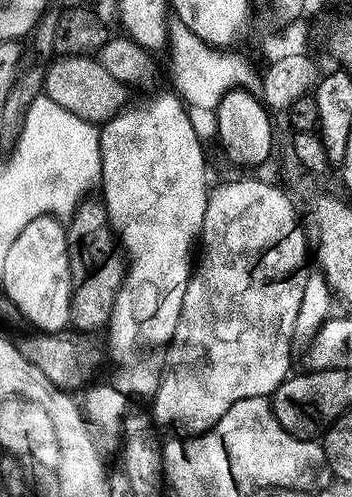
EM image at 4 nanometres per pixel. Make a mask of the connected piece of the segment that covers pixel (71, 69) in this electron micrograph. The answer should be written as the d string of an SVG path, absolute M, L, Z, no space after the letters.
M64 55L46 67L44 94L56 101L60 109L68 109L68 113L76 113L76 117L95 125L106 123L127 106L126 91L127 84L116 81L116 77L99 65L97 58L89 55Z

